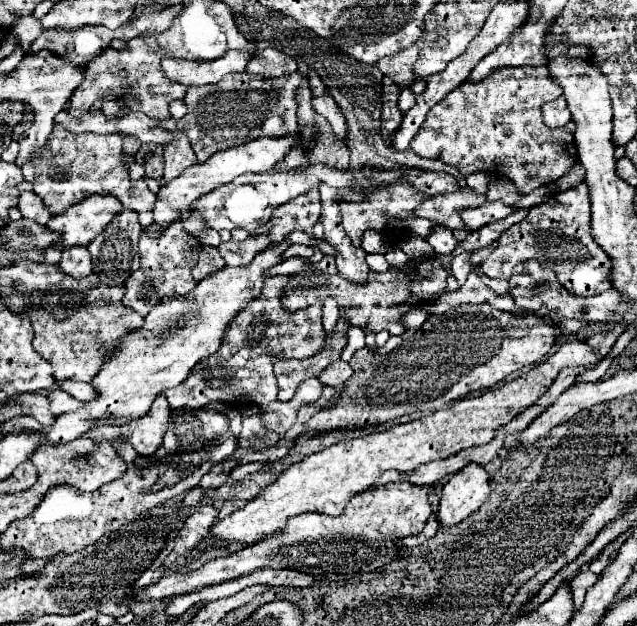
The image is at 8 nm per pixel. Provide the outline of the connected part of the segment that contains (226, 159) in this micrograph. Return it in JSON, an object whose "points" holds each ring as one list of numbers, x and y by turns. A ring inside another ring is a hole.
{"points":[[302,131,298,133,290,133,286,137,280,137,280,139,274,139,274,137,258,137,250,143,244,143,244,145,238,145,238,147,232,147,232,149,226,149,226,151,218,151,214,153,208,161,204,163,196,163,194,167,186,169,180,177,176,177,174,181,170,181,170,185,164,185,160,191,158,191,158,201,156,201,156,207,154,207,154,221,162,227,170,225,172,221,176,221,178,217,184,217,190,213,190,205,200,199,202,195,230,183,234,177,242,175,242,173,264,173,272,167,276,167,280,161,284,161,286,153,294,147,302,147,304,153,308,151,308,145,310,141,304,139]]}

